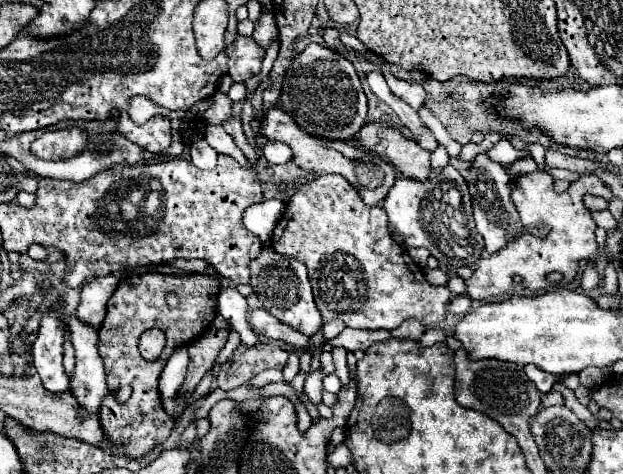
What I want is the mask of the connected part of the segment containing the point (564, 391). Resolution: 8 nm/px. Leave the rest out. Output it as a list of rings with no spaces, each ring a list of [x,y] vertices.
[[[555,383],[553,385],[553,389],[555,391],[559,391],[563,397],[565,397],[565,405],[591,429],[591,431],[595,431],[595,429],[599,429],[601,427],[601,423],[595,419],[595,415],[585,407],[585,405],[581,405],[577,399],[575,399],[575,395],[573,395],[573,391],[571,389],[567,389],[565,385],[561,385],[561,383]]]

